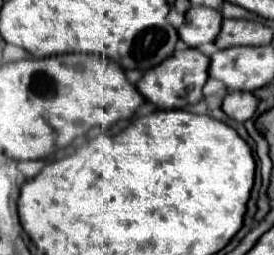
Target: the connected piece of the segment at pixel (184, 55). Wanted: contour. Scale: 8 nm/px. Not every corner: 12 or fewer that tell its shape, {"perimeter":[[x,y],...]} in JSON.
{"perimeter":[[179,49],[139,79],[157,109],[203,99],[209,57]]}

